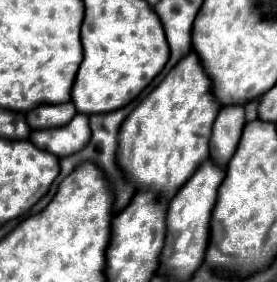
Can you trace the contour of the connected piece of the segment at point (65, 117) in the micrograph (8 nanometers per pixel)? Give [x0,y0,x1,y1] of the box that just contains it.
[27,104,77,130]

